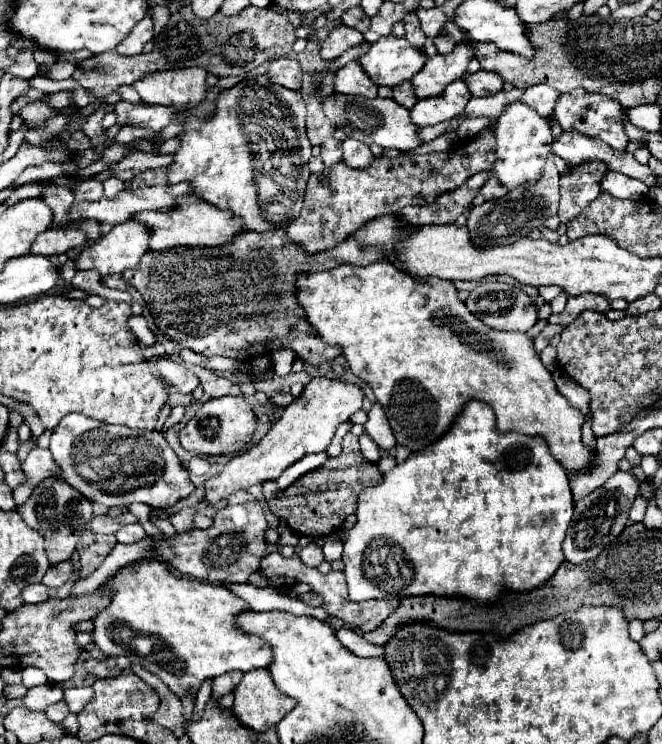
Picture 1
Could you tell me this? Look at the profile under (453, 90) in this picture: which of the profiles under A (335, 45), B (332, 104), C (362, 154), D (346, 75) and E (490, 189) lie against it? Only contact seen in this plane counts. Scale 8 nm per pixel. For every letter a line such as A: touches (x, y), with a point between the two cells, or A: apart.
A: apart
B: touches (410, 119)
C: apart
D: apart
E: apart

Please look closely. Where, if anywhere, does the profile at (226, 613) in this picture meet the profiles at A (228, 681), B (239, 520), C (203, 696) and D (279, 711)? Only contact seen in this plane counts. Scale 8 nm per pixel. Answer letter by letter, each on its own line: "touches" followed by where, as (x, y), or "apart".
A: touches (229, 671)
B: touches (198, 580)
C: touches (202, 682)
D: touches (255, 668)

